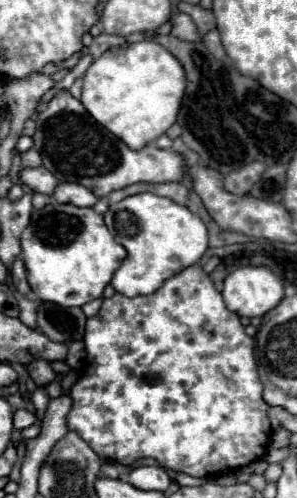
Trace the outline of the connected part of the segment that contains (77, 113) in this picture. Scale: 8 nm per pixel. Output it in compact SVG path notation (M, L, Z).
M67 90L55 94L49 106L39 114L33 140L43 156L43 166L55 174L59 182L79 182L93 190L97 198L137 182L181 182L185 174L185 162L179 152L161 150L153 144L147 144L141 150L131 150L121 138L101 128L85 106Z

